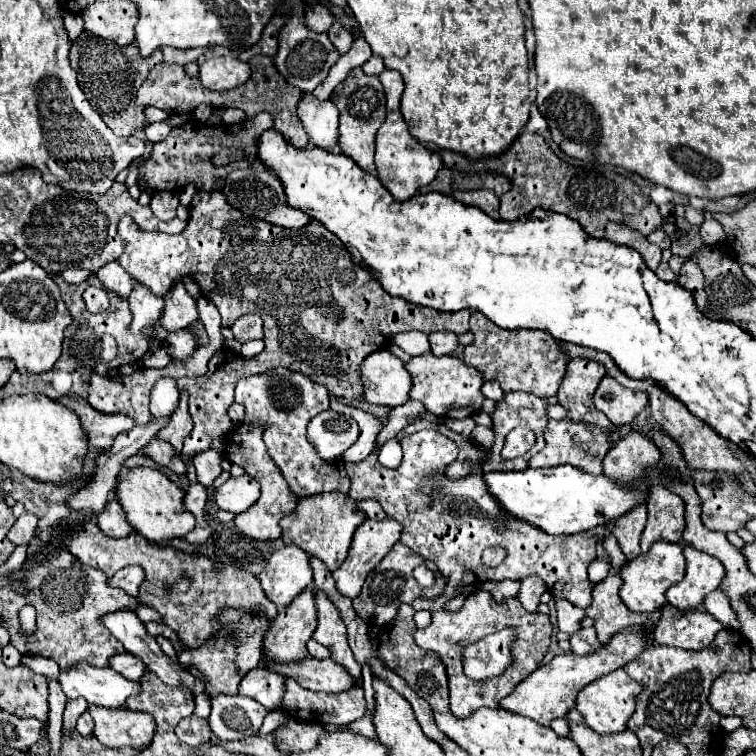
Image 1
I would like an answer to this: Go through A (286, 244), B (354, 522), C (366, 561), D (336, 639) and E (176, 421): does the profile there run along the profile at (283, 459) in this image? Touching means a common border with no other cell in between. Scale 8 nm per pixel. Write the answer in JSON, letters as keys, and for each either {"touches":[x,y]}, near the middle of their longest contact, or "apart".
{"A":{"touches":[289,370]},"B":{"touches":[323,494]},"C":"apart","D":"apart","E":"apart"}

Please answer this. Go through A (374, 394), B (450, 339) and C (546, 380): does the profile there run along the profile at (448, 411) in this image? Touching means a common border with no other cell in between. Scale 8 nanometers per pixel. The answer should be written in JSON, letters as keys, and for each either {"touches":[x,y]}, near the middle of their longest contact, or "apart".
{"A":{"touches":[410,379]},"B":{"touches":[437,355]},"C":{"touches":[474,369]}}

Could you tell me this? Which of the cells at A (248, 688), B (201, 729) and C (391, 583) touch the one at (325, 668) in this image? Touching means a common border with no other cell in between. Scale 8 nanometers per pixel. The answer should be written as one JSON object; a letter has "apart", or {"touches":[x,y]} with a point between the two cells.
{"A":{"touches":[275,671]},"B":"apart","C":"apart"}

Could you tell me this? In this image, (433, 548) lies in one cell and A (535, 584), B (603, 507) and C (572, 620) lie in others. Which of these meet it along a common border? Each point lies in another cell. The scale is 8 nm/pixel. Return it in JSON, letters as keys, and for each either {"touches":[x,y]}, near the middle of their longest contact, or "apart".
{"A":{"touches":[538,577]},"B":{"touches":[529,523]},"C":{"touches":[570,602]}}

